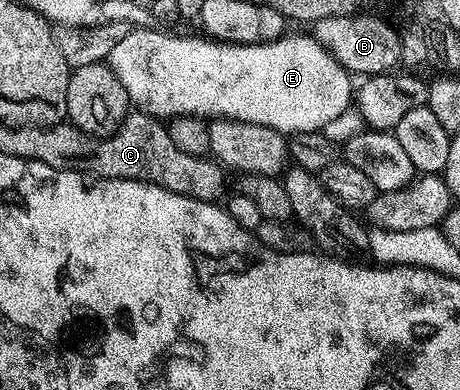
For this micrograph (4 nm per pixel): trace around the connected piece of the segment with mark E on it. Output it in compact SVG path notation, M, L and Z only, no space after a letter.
M129 30L126 38L110 50L107 63L118 74L118 82L126 86L126 94L133 105L138 106L139 111L147 112L149 116L157 118L171 118L174 116L203 116L205 118L223 118L226 120L241 120L242 122L254 122L258 126L270 126L274 130L285 134L298 132L319 133L324 127L335 125L338 114L342 114L353 103L352 80L353 77L337 62L334 57L321 46L319 39L312 36L289 36L283 34L276 40L257 44L232 44L221 43L213 38L200 36L171 36L165 30Z

